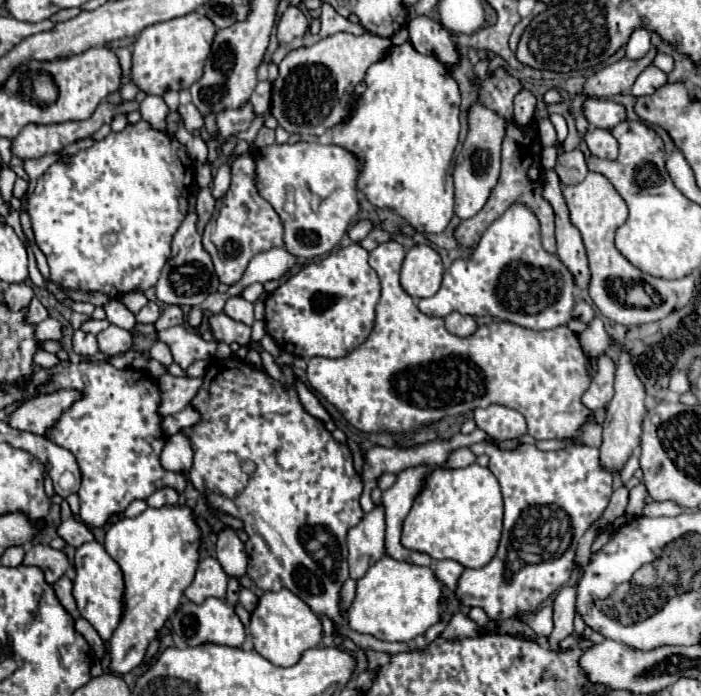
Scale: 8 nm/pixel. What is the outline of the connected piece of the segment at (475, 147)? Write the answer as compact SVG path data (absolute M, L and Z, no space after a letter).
M473 102L467 112L467 138L461 154L455 160L453 180L455 180L455 214L461 220L475 216L489 200L491 190L499 180L499 156L505 132L509 128L509 120L501 118L493 110L485 108L481 102Z

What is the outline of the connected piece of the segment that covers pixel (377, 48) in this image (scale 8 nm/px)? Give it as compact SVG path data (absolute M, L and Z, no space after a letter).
M365 32L363 36L333 34L313 46L289 52L279 64L279 76L273 82L271 114L289 134L321 136L325 130L343 122L353 110L353 88L363 82L371 64L379 62L391 48L389 38Z

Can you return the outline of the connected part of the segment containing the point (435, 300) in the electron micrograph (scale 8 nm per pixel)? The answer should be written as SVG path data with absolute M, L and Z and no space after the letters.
M515 202L485 230L469 258L453 260L439 292L433 298L417 300L417 306L427 316L443 318L451 312L461 312L469 316L493 316L531 330L551 330L573 318L575 288L575 278L559 256L543 250L541 224L535 212Z

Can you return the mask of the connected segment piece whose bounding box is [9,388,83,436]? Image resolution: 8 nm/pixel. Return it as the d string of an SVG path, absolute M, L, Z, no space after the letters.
M75 388L37 396L37 398L25 402L21 408L17 408L11 414L9 426L31 432L31 434L45 436L51 428L55 428L57 420L63 416L63 412L67 412L81 398L83 398L83 392L75 390Z

